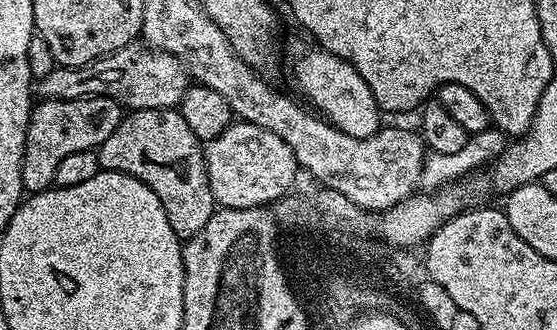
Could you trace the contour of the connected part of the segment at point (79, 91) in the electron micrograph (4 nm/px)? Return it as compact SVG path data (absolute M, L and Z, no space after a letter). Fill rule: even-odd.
M130 45L112 51L82 67L53 68L47 77L36 80L35 91L41 99L114 99L129 111L180 108L185 91L191 86L185 67L165 51Z

